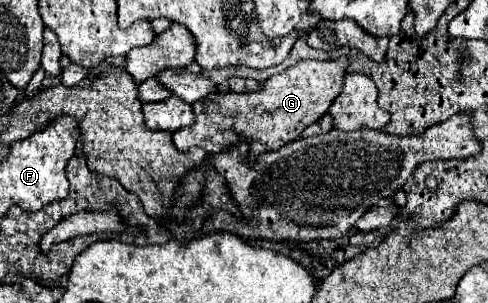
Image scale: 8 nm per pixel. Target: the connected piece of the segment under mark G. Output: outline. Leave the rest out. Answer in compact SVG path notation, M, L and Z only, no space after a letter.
M346 56L336 60L300 60L292 68L266 80L266 84L258 86L256 92L212 92L206 100L192 104L196 124L174 132L174 146L182 152L192 146L200 146L214 154L228 144L250 138L250 158L264 150L276 150L280 144L296 140L310 122L328 112L334 98L342 92L348 66L350 60Z

